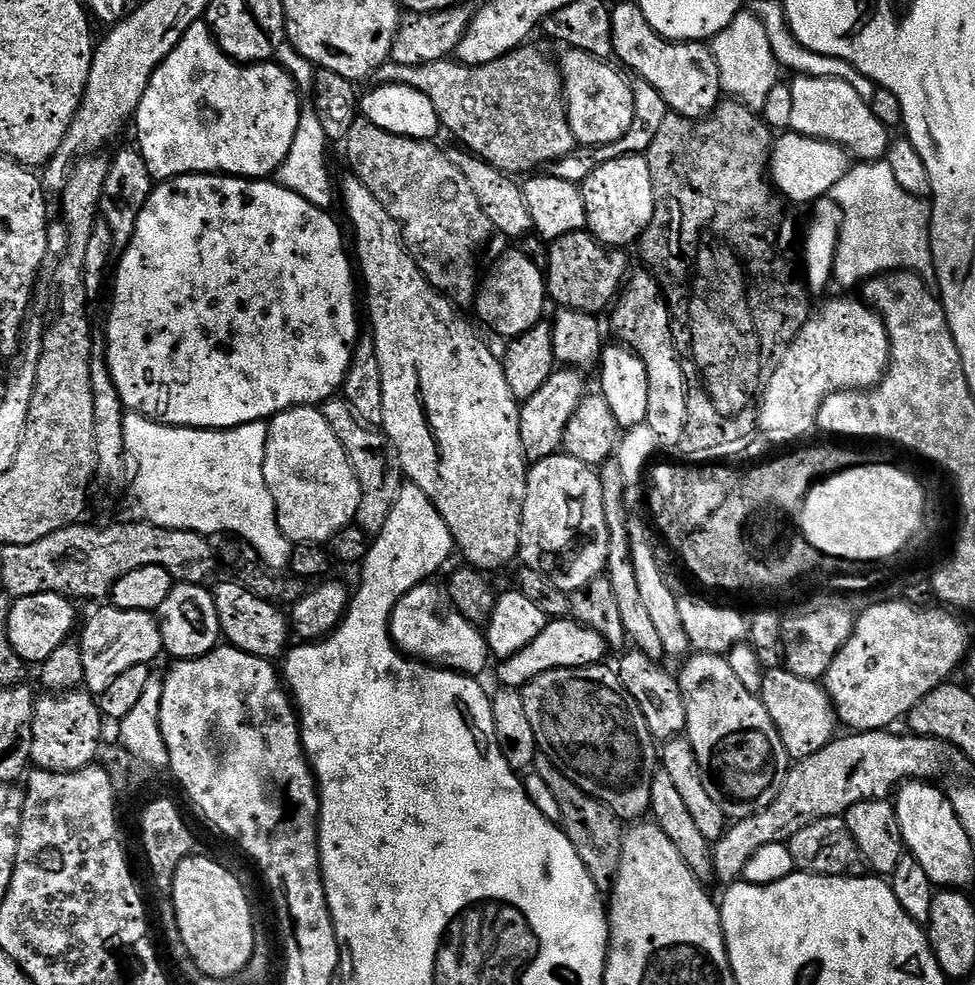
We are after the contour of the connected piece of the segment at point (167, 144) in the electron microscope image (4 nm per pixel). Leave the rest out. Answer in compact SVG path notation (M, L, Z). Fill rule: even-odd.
M201 22L182 34L178 46L150 78L134 117L135 143L156 182L197 174L263 180L275 174L290 153L298 131L301 103L301 92L286 69L276 62L237 64L216 45L207 23Z

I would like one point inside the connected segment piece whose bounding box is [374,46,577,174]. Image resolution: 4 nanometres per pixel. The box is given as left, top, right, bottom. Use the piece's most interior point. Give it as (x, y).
(511, 113)

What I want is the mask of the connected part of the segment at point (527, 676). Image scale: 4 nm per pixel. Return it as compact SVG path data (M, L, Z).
M552 618L549 619L546 630L530 642L518 654L503 657L499 661L500 669L496 676L500 679L501 689L514 688L522 690L534 678L546 674L550 670L559 668L588 668L592 664L599 664L605 658L606 645L600 634L592 628L587 628L584 624L579 624L577 620L571 618Z

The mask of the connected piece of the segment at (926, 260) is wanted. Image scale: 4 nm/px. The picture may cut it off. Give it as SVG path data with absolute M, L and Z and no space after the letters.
M887 159L875 162L857 163L834 186L830 199L840 207L840 241L836 247L836 257L832 267L833 281L844 288L863 285L874 276L883 276L885 272L915 272L929 286L936 284L936 267L932 257L932 209L928 200L914 198L914 194L906 194L902 186L898 186L894 173L890 171Z

